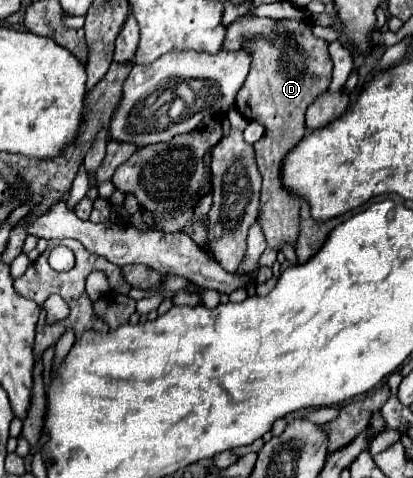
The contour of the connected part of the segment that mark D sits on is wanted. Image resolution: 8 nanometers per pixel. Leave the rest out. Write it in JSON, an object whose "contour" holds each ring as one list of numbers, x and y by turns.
{"contour":[[281,20,277,36,273,40,255,38,243,48,251,50,253,62,245,84,237,94,237,110,249,122,259,122,265,128,261,140,255,142,257,168,263,176,261,190,261,228,267,238,267,246,279,250,283,242,293,244,299,228,299,198,283,186,283,158,305,136,305,110,317,100,331,82,333,62,327,52,327,42,311,34,311,22]]}

